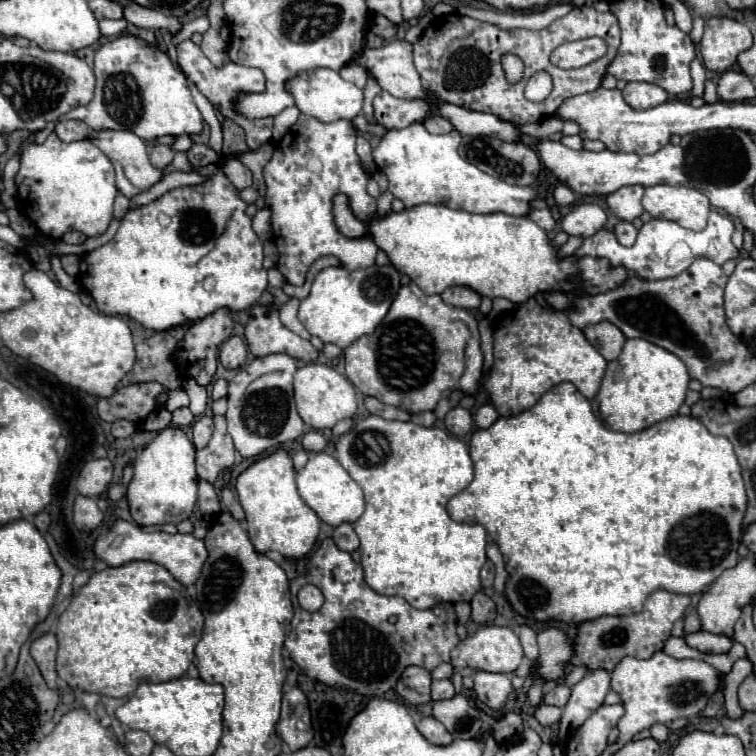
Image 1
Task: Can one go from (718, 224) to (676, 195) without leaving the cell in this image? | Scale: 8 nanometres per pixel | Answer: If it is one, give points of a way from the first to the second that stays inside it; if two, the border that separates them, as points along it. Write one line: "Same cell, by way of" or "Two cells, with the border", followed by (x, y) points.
Two cells, with the border (652, 218), (673, 220), (673, 222), (680, 224), (683, 228), (701, 231), (707, 227), (708, 217), (713, 208)

